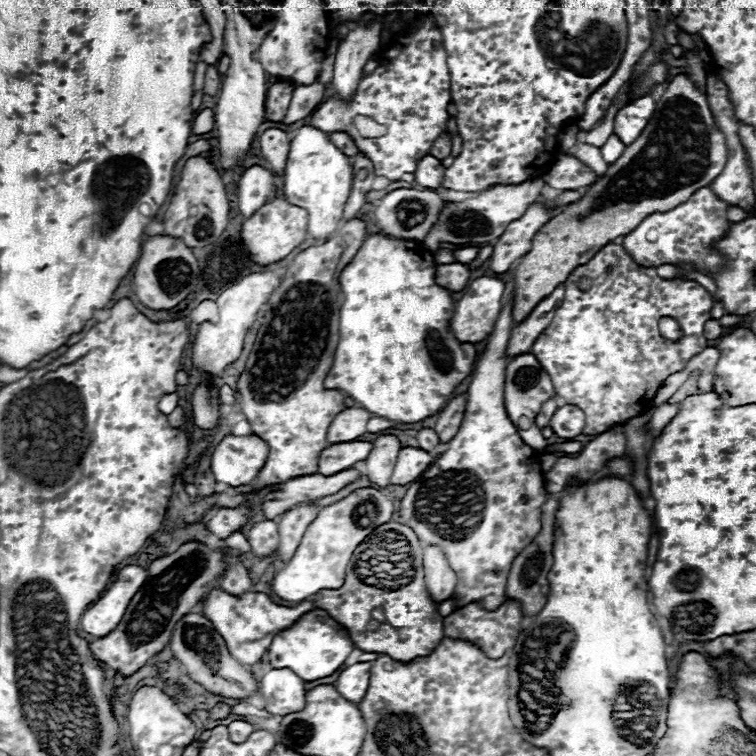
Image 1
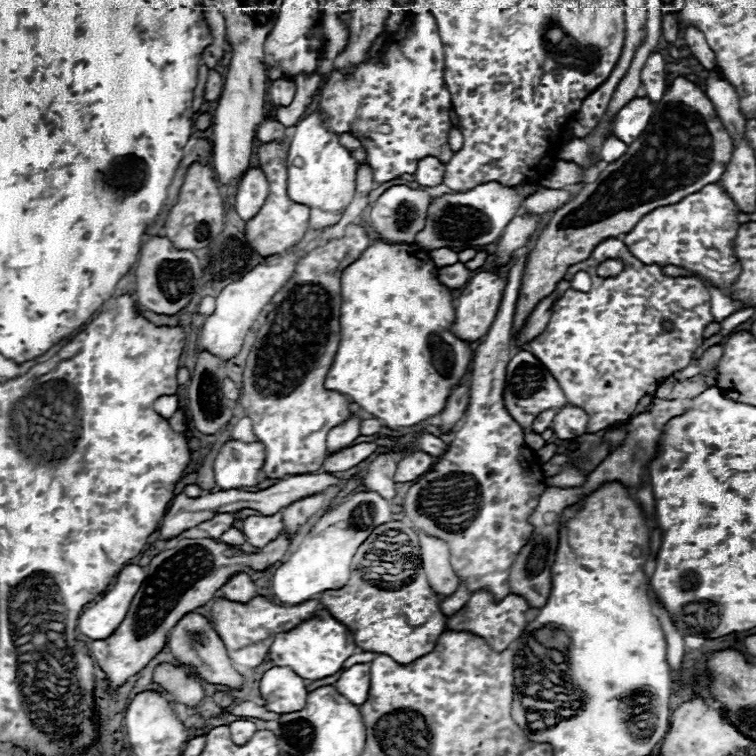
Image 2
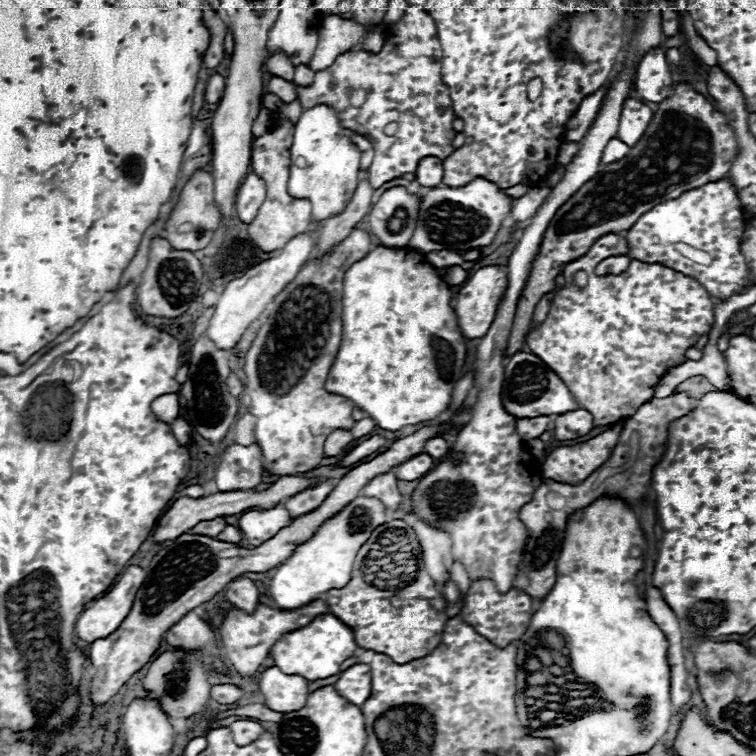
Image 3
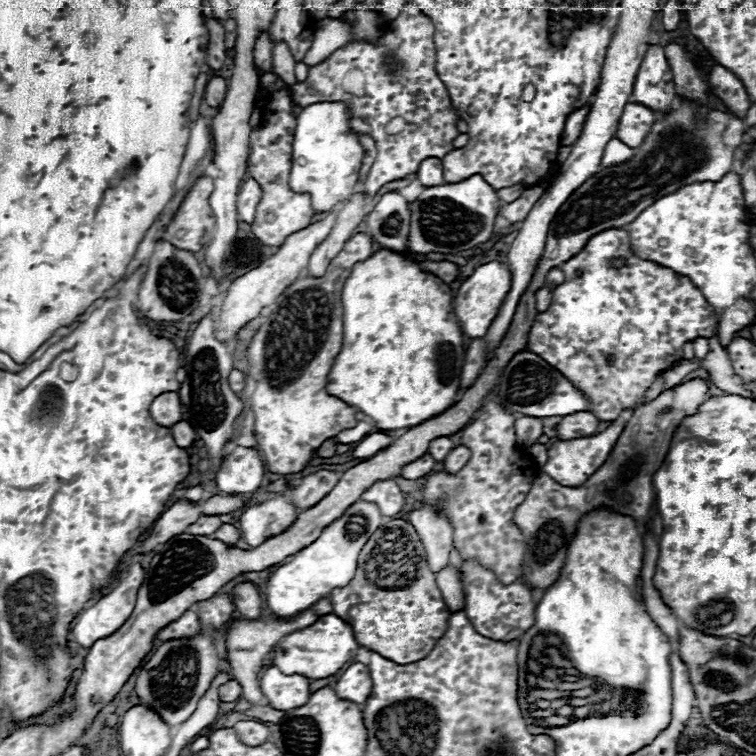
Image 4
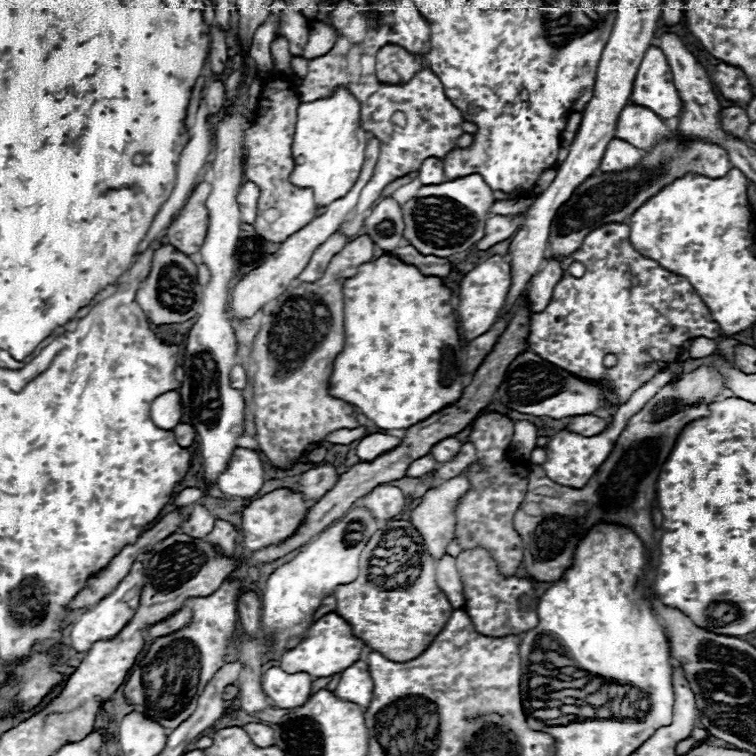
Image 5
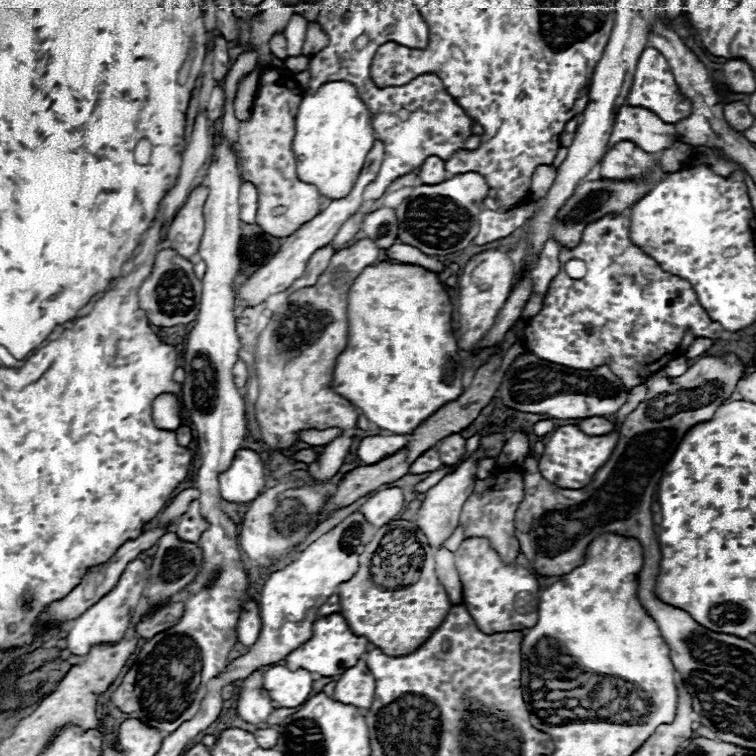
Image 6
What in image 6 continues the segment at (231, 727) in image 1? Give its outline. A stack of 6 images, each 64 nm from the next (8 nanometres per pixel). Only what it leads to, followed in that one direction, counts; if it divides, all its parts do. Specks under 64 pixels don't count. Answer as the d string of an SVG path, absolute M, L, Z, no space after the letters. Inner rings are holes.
M260 728L254 732L254 738L262 748L274 748L278 742L278 732L274 728Z

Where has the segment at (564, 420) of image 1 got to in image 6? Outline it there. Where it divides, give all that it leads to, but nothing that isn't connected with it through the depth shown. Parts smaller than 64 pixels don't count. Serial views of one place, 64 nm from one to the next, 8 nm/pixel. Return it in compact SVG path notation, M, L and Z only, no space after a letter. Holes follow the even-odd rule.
M592 416L590 420L582 420L580 428L588 436L604 436L604 434L610 434L614 430L614 424L602 416Z

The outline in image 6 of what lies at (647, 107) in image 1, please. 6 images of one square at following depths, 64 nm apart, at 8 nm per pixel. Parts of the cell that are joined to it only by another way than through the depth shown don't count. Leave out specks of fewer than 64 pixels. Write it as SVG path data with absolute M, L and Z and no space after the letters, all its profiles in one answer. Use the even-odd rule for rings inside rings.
M622 106L616 112L614 126L612 126L614 140L608 140L606 150L622 140L630 140L638 144L644 152L658 154L664 148L670 148L674 144L676 140L674 134L676 134L674 126L658 120L658 116L654 116L650 110ZM670 136L672 140L668 140Z

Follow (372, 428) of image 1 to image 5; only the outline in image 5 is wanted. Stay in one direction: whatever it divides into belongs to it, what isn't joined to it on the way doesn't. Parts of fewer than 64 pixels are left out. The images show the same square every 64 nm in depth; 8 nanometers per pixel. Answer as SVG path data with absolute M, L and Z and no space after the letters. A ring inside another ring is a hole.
M358 426L358 428L354 428L354 430L346 430L346 428L342 428L342 430L334 430L334 432L330 432L322 442L328 442L328 444L350 444L350 442L354 442L354 440L360 440L362 436L364 436L364 426Z

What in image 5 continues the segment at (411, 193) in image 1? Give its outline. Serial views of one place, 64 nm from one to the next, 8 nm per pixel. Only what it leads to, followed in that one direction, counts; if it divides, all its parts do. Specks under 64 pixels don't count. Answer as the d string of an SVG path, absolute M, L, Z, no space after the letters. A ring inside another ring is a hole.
M384 198L364 220L364 228L378 248L382 248L384 252L392 252L402 242L404 220L400 206L392 198Z

